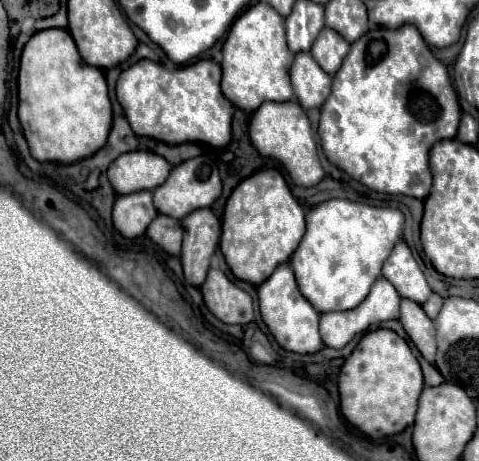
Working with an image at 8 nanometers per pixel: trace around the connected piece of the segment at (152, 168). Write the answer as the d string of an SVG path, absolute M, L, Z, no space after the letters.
M130 151L116 157L108 167L108 179L116 193L126 195L142 189L156 189L162 185L170 173L172 165L148 151Z

